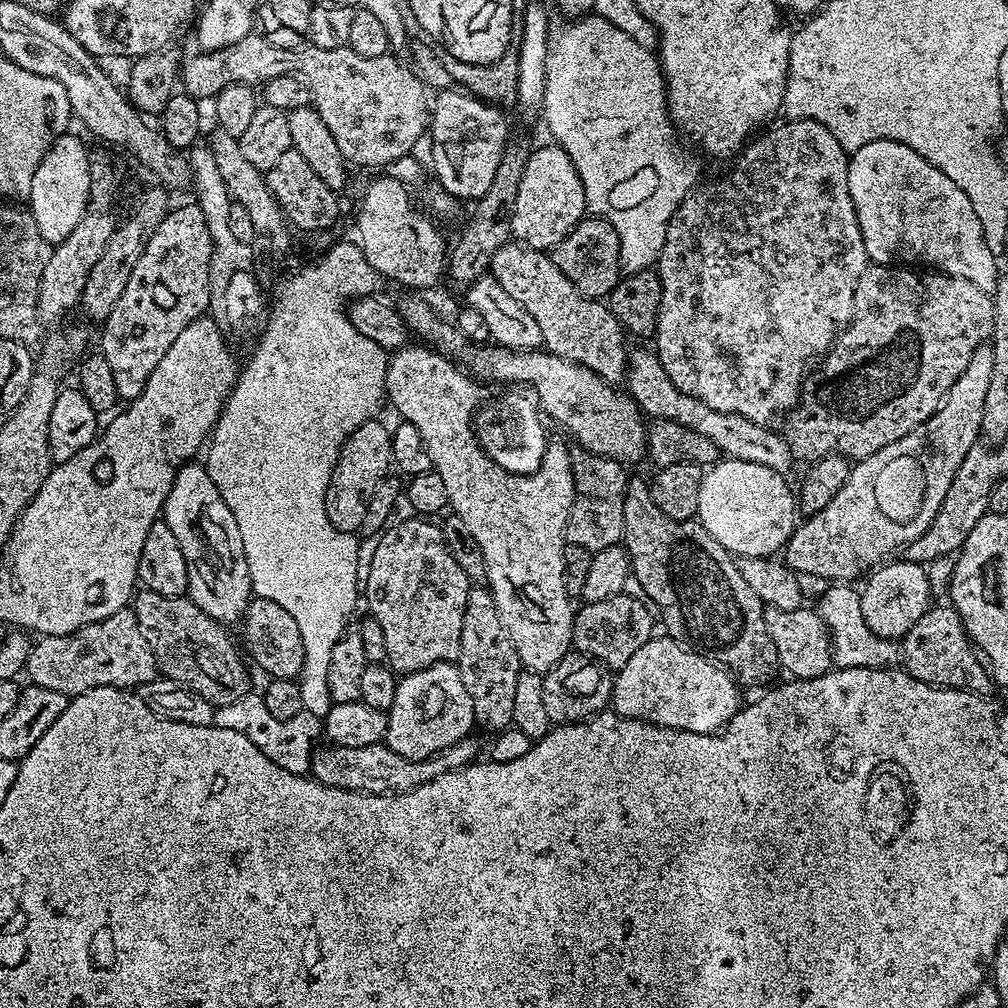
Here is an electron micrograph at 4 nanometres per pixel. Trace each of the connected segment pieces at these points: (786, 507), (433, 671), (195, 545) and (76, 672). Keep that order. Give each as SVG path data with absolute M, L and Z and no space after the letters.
M721 458L705 471L702 490L698 490L698 510L696 516L700 525L709 532L733 557L766 556L779 553L798 527L798 500L794 488L787 484L786 476L768 466Z
M455 663L435 664L426 670L409 672L396 685L394 706L389 708L386 743L402 758L425 760L458 742L473 731L476 719L470 694L462 686L459 667Z
M189 462L180 465L176 473L176 481L172 484L170 494L164 503L162 519L166 526L170 526L174 538L178 538L178 546L182 546L182 554L187 558L186 570L188 571L189 600L193 600L200 609L210 618L225 626L232 626L232 623L243 617L244 611L248 608L249 600L253 599L254 593L250 582L250 570L246 562L246 550L242 542L242 534L238 534L238 522L234 522L234 514L230 506L218 494L218 486L214 486L214 478L210 478L207 467L203 463Z
M125 606L121 612L110 614L110 618L102 618L93 624L83 624L81 628L65 636L40 636L32 645L26 676L29 676L27 679L31 683L46 686L46 690L58 690L58 694L69 698L86 690L94 690L98 686L136 690L140 685L157 679L156 650L148 633L140 627L135 611Z

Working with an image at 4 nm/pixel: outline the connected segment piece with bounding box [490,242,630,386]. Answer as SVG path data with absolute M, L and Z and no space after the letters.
M507 242L492 257L490 275L496 279L498 286L502 286L502 290L506 290L506 294L510 294L510 298L514 298L514 302L518 302L518 306L522 306L522 310L526 310L526 314L530 314L530 318L534 318L538 330L542 330L543 347L553 356L580 364L613 386L619 385L625 379L630 352L628 348L624 349L624 329L608 311L607 303L583 296L570 279L558 269L547 251L526 248L519 242Z

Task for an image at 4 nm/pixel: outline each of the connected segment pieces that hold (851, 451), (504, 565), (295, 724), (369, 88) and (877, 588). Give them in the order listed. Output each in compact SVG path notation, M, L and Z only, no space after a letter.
M869 263L854 290L854 310L848 327L828 349L821 368L805 379L796 407L787 413L786 439L793 457L811 462L838 455L855 462L882 450L882 446L890 446L890 442L898 442L898 438L906 438L910 430L940 409L950 386L958 382L962 370L974 358L974 350L985 347L994 330L990 293L978 290L966 278L945 276L935 270L912 271L920 270Z
M412 347L397 348L388 357L384 379L387 403L396 407L403 423L412 424L418 429L418 434L422 434L424 449L433 469L442 474L448 508L466 522L467 529L481 547L486 564L486 586L494 598L498 618L502 618L502 626L506 626L506 634L510 634L510 642L514 642L514 650L518 650L521 665L529 672L546 673L573 647L574 604L564 581L564 531L576 493L572 473L573 453L568 452L566 445L552 442L533 476L507 472L485 454L476 438L474 417L482 404L481 385L457 361L436 349Z
M249 692L232 703L219 705L214 712L213 727L235 730L244 734L272 762L291 773L307 775L311 771L312 754L323 735L323 719L309 711L302 710L292 719L278 719L271 716L261 693Z
M253 34L242 38L242 42L231 44L225 48L219 48L213 52L197 51L196 56L192 56L183 61L182 64L182 86L184 82L183 91L189 96L197 98L215 98L226 86L231 84L246 84L249 86L263 86L266 82L270 82L270 78L278 78L279 76L299 76L301 80L306 82L306 86L310 86L310 94L312 95L311 107L316 109L316 113L322 118L322 122L326 122L326 127L329 128L330 134L334 134L334 142L338 142L338 150L342 150L345 161L349 165L355 166L357 164L360 168L380 168L393 164L398 158L409 155L413 151L412 147L420 140L420 135L425 135L426 129L430 124L430 106L428 100L424 98L424 88L420 85L419 80L410 69L404 65L399 64L392 54L386 56L379 56L378 58L362 58L362 54L354 54L354 50L350 47L335 48L334 50L322 50L321 48L314 48L305 46L302 48L283 48L282 46L274 46L270 42L266 42L266 38L259 34Z
M905 560L893 562L877 567L867 577L869 580L861 589L860 601L867 628L878 634L880 639L898 640L928 611L932 595L931 581L923 565Z

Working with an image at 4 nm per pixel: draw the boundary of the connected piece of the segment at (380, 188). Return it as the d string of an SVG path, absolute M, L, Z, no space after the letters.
M380 174L377 180L368 184L368 189L360 196L360 205L356 208L356 228L360 231L358 246L364 251L364 257L369 268L377 277L393 280L396 284L405 284L405 289L420 290L416 288L432 288L446 272L446 245L440 237L431 219L427 215L419 216L412 200L408 197L409 189L400 181L387 174Z

